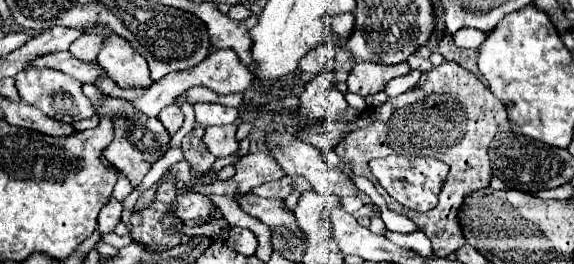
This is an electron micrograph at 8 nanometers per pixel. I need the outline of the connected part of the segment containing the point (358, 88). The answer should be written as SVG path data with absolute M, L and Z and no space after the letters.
M370 62L356 64L348 74L348 90L360 96L376 94L376 92L382 92L392 78L408 76L408 74L410 74L410 66L406 62L396 66L370 64Z

